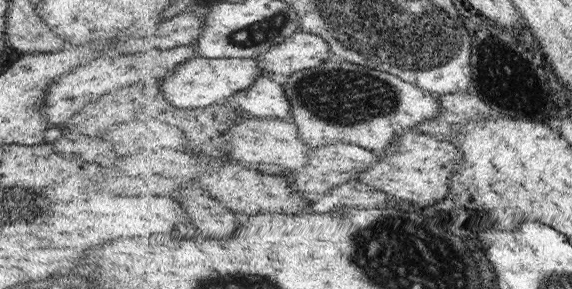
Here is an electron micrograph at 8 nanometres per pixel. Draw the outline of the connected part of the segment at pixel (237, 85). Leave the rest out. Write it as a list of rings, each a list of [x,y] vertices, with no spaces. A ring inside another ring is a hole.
[[[197,57],[179,64],[177,72],[173,71],[173,74],[165,76],[161,91],[175,107],[204,108],[219,103],[223,99],[232,100],[237,93],[253,86],[257,82],[257,78],[267,75],[269,73],[263,71],[258,58],[209,59]]]

